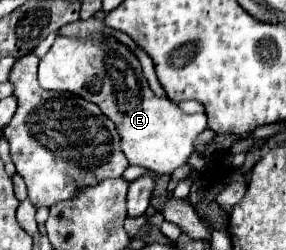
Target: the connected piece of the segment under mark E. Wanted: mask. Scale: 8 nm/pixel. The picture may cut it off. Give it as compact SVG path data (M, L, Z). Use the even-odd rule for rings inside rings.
M94 34L92 38L68 38L58 36L52 44L52 48L46 52L44 58L40 58L38 66L38 82L46 90L64 90L80 94L82 98L98 104L102 112L116 124L120 138L122 138L122 152L126 154L128 162L134 166L142 166L156 174L168 174L188 162L188 158L194 154L194 142L200 136L200 132L206 130L206 114L184 114L178 110L178 106L166 98L154 96L150 90L138 58L132 54L128 46L118 42L112 36L106 34Z

